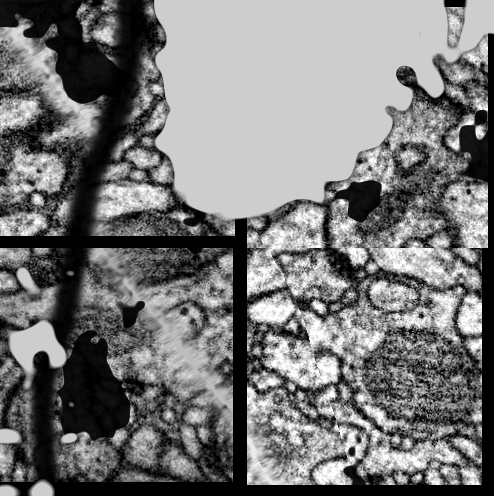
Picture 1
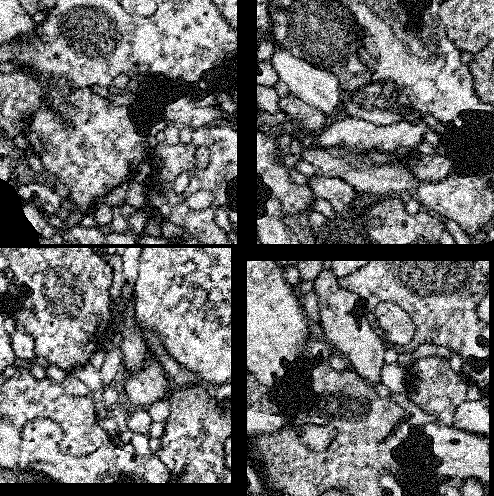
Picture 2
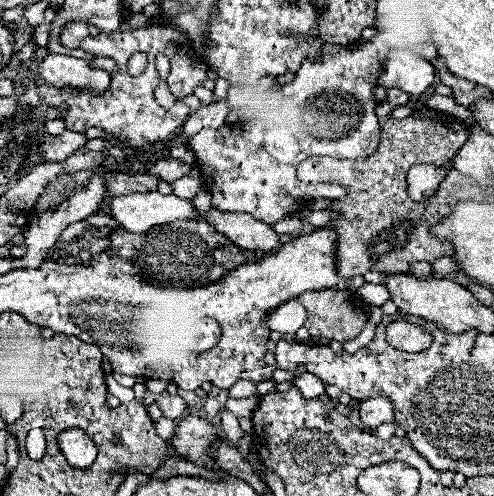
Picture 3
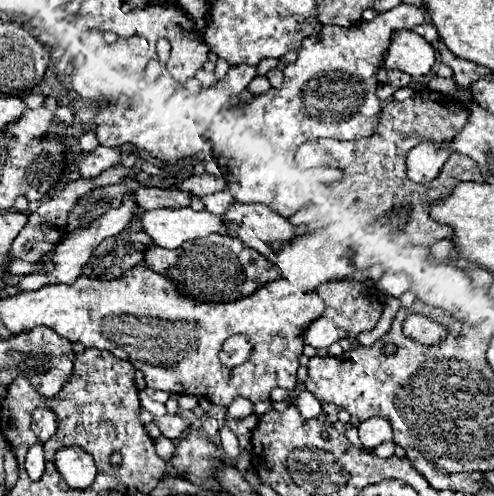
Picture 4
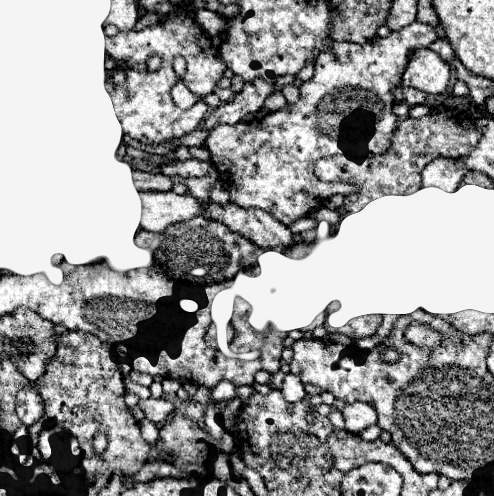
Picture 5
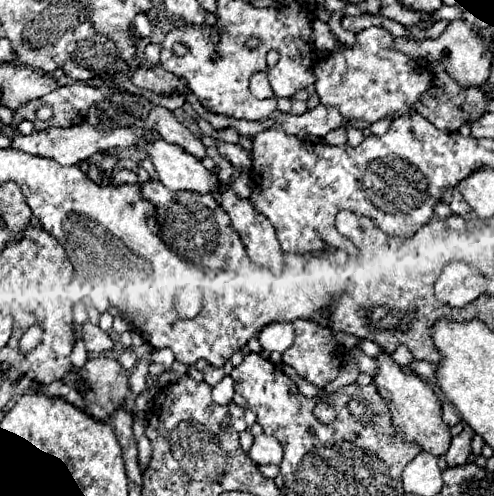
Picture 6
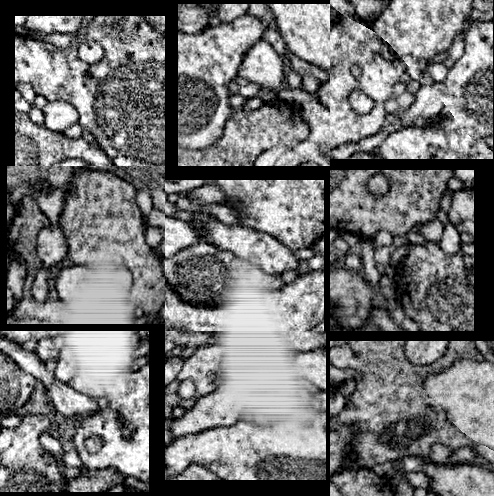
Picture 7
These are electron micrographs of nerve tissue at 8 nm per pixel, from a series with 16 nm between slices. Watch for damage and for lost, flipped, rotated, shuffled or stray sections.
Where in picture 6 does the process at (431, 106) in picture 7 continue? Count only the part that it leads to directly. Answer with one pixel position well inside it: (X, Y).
(322, 120)

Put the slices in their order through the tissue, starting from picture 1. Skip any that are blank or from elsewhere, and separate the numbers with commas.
1, 2, 3, 4, 5, 6, 7

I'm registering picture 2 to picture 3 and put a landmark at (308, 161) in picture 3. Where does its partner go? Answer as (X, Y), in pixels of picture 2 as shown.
(137, 13)

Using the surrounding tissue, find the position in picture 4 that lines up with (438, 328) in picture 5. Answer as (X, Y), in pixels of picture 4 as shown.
(438, 321)

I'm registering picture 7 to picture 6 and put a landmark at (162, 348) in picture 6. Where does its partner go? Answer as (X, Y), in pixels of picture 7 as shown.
(377, 233)

